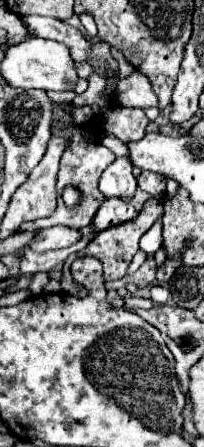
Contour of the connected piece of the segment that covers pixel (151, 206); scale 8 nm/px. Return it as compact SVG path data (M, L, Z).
M152 197L152 199L148 199L146 203L144 203L144 207L142 207L142 211L136 215L136 219L132 219L132 221L126 221L126 223L122 223L122 225L116 225L116 227L112 227L112 229L104 229L104 231L100 231L82 251L78 251L78 253L72 253L68 259L66 259L66 263L64 263L64 279L62 279L62 289L66 291L66 293L70 293L70 295L74 295L74 297L84 298L88 295L88 291L80 285L80 283L76 283L76 281L72 281L74 277L72 277L72 273L70 273L70 265L74 263L74 259L76 257L96 257L96 259L100 259L102 261L102 265L104 265L104 281L112 281L112 279L122 279L124 275L126 275L126 267L130 265L130 261L132 261L132 257L136 255L136 251L138 251L138 241L140 241L140 237L156 223L156 219L160 219L164 215L164 207L162 207L162 201L158 199L158 197Z

